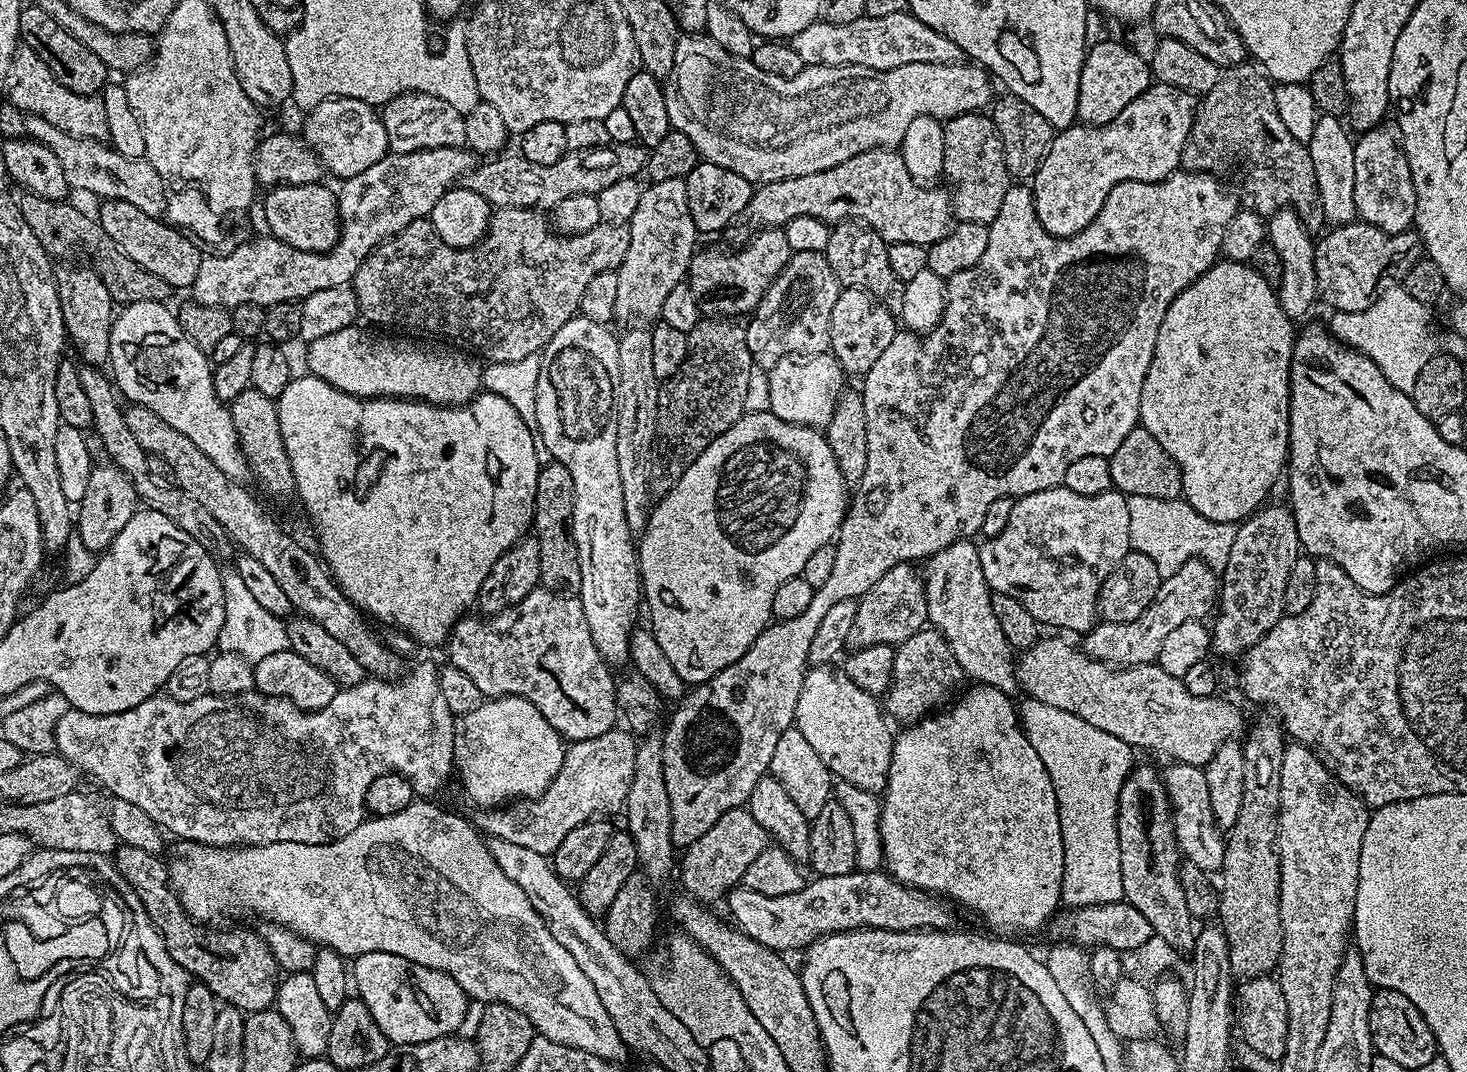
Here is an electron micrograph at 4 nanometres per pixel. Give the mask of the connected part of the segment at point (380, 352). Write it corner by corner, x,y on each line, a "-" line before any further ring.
353,326
334,330
322,338
311,341
308,348
308,364
311,375
333,384
338,390
361,398
391,398
393,400
419,400
426,404
435,404
441,408
454,408
473,400
482,388
482,368
474,361
459,356
456,352
435,352
432,348
423,348
412,340
387,340
384,336
375,336
367,327

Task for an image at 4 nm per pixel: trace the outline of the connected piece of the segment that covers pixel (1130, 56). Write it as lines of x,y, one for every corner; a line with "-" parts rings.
1109,38
1089,47
1084,53
1084,65
1082,66
1082,78
1078,82
1078,110
1076,115
1079,123
1089,126
1108,124
1134,98
1138,98
1148,88
1152,87
1154,77
1149,61
1144,60
1132,48
1119,44
1115,38

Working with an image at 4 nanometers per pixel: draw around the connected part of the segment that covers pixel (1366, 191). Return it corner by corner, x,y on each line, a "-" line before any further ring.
1381,122
1370,130
1359,133
1354,148
1354,206
1357,217
1363,223
1383,232
1406,232
1416,219
1416,195
1414,178
1410,174
1410,162
1406,158
1402,130
1394,122

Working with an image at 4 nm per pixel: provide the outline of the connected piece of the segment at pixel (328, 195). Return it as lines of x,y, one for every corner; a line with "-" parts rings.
327,183
303,184
302,186
286,186
273,188
264,200
264,220
268,223
267,231
282,241
287,247
297,248
299,252
328,252
338,242
341,234
340,209
335,191
327,188

